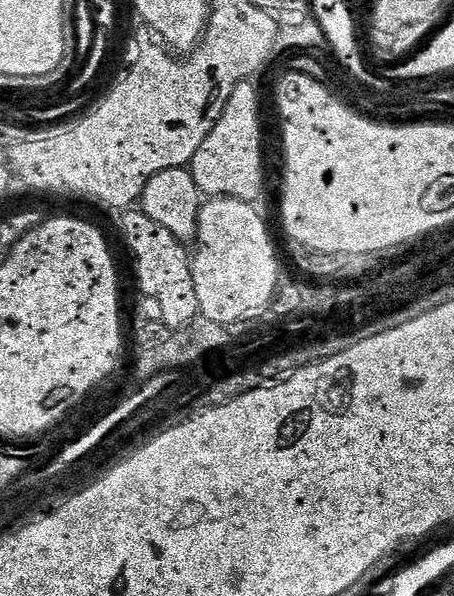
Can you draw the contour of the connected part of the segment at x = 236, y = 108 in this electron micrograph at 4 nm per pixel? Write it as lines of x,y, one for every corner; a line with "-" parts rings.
250,81
241,83
232,97
228,97
228,105
220,121
212,133
208,133
204,145
200,145
196,157
188,165
203,196
254,201
262,191
262,119
258,116
258,91
252,84

